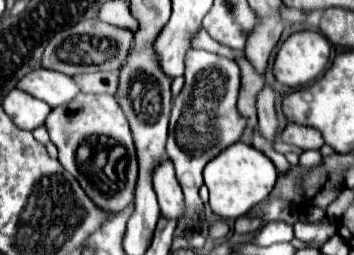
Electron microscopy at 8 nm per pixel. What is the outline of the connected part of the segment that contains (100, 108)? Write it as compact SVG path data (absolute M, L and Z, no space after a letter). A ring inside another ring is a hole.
M77 94L69 104L53 108L45 120L45 126L51 142L59 150L61 166L77 178L79 186L95 206L101 206L101 210L109 214L119 214L133 204L139 162L129 122L113 96ZM71 114L77 116L77 122Z

